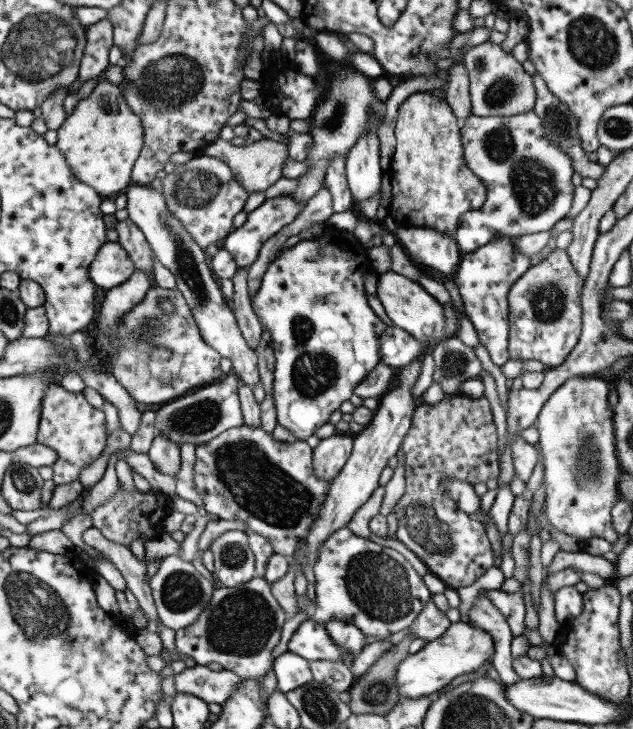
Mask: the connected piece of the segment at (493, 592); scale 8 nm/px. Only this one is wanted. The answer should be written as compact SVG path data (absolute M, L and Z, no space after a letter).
M495 585L492 588L483 589L483 594L489 598L489 602L505 618L512 638L519 636L523 632L525 614L522 586L519 586L517 592L505 593Z

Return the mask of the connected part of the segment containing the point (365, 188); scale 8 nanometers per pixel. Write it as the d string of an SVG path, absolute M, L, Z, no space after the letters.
M377 131L363 134L344 157L347 186L355 204L377 197L383 171L379 166Z

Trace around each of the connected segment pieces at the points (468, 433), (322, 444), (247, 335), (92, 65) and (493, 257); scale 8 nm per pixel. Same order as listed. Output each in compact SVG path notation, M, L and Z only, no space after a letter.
M466 395L446 396L435 406L416 406L411 427L403 438L405 491L395 502L397 517L394 540L403 543L425 566L453 590L473 584L486 572L493 572L494 554L483 525L459 510L440 484L441 476L466 479L471 486L496 478L496 429L487 400L470 400Z
M336 433L320 440L312 449L312 468L314 474L322 480L333 479L345 465L352 450L351 434Z
M247 268L236 270L232 276L233 307L231 307L231 310L246 345L254 350L258 345L262 328L257 321L257 315L253 313L251 308L250 298L247 294L246 276Z
M106 17L85 28L85 48L78 66L78 78L81 84L91 77L96 78L108 66L112 30L113 26Z
M497 236L471 252L462 253L457 270L453 274L452 280L459 290L463 312L473 324L479 342L487 349L490 361L495 366L500 367L509 359L509 352L507 352L509 319L506 297L515 280L530 266L530 257L517 252L515 238Z

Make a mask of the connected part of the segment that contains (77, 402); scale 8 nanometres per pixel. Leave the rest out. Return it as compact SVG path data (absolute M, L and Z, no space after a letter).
M58 379L53 381L53 383L49 383L49 385L45 387L45 390L47 391L43 393L40 403L36 443L43 444L48 448L55 450L57 458L55 458L55 463L51 466L51 469L53 470L52 482L54 485L70 484L71 482L78 481L77 476L79 475L79 471L94 461L105 447L106 428L104 414L101 409L92 408L84 400L84 396L81 392L72 393L63 389L59 384Z

